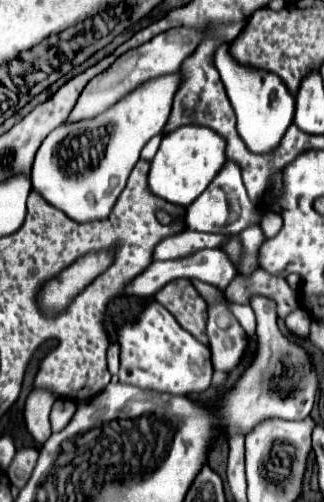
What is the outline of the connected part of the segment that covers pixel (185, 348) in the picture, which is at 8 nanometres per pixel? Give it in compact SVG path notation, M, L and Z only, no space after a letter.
M158 302L146 306L136 322L126 322L118 332L120 342L120 382L142 390L168 392L176 396L200 394L210 386L212 362L210 350L186 332L176 318Z

